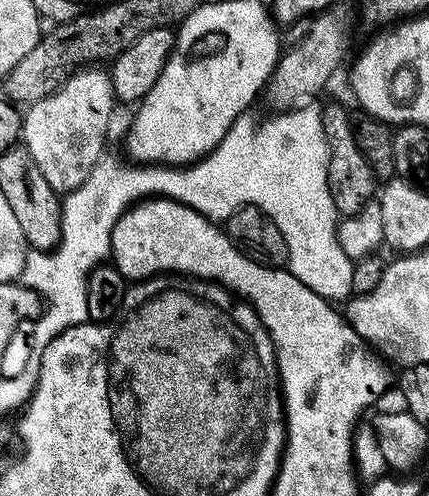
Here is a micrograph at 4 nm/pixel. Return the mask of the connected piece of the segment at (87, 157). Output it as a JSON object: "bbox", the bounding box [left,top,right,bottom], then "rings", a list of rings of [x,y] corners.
{"bbox":[22,66,112,194],"rings":[[[84,66],[73,72],[67,82],[57,92],[51,92],[46,98],[34,100],[27,105],[22,116],[22,144],[27,148],[34,166],[42,170],[42,178],[58,194],[67,194],[84,183],[92,167],[105,155],[104,135],[108,132],[108,123],[112,120],[112,78],[107,71],[93,66]]]}

